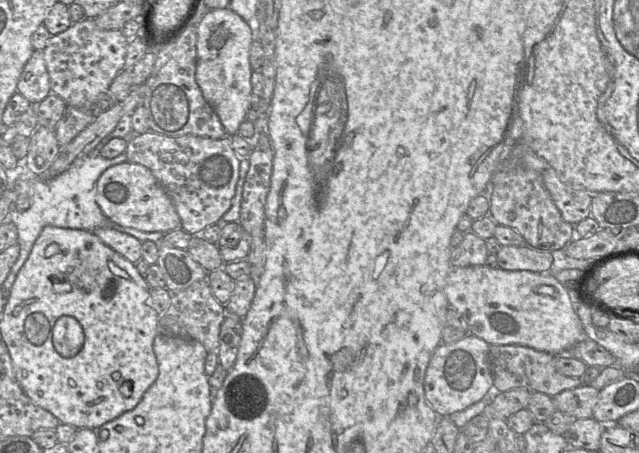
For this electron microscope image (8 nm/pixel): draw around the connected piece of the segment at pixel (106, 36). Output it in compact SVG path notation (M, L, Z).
M89 18L51 36L43 50L51 79L51 94L61 97L68 106L94 111L99 95L109 92L113 80L124 70L128 43L121 30L103 30Z

